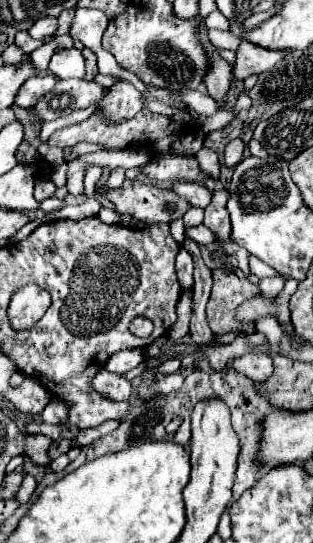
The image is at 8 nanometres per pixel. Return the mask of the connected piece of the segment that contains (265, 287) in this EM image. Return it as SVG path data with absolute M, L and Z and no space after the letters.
M268 277L260 279L258 287L265 298L273 298L282 291L284 281L280 277Z

